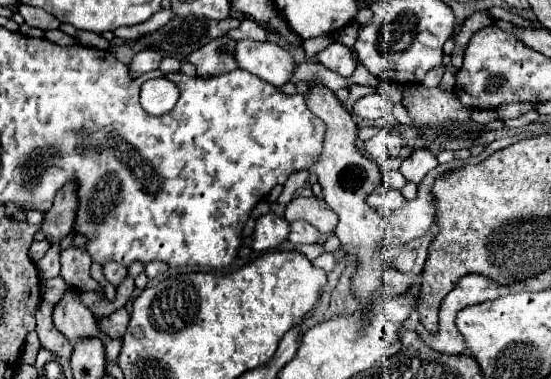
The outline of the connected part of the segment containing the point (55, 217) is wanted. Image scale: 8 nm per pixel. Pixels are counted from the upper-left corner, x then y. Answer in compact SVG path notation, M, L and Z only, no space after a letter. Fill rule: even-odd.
M70 179L58 193L54 199L52 209L46 213L46 219L42 223L42 231L46 235L46 241L54 243L54 241L62 241L72 225L74 225L74 217L76 217L76 209L78 209L78 195L76 195L76 187L78 183L74 179Z

